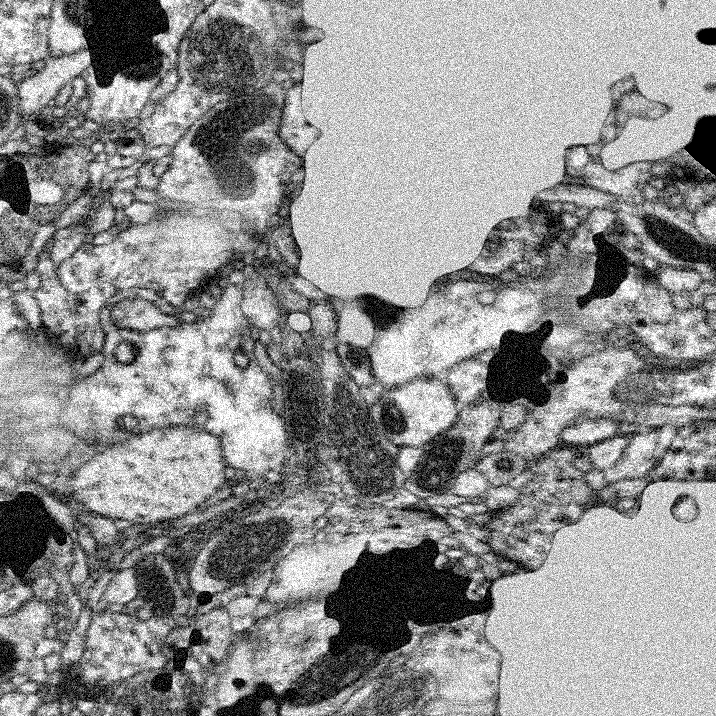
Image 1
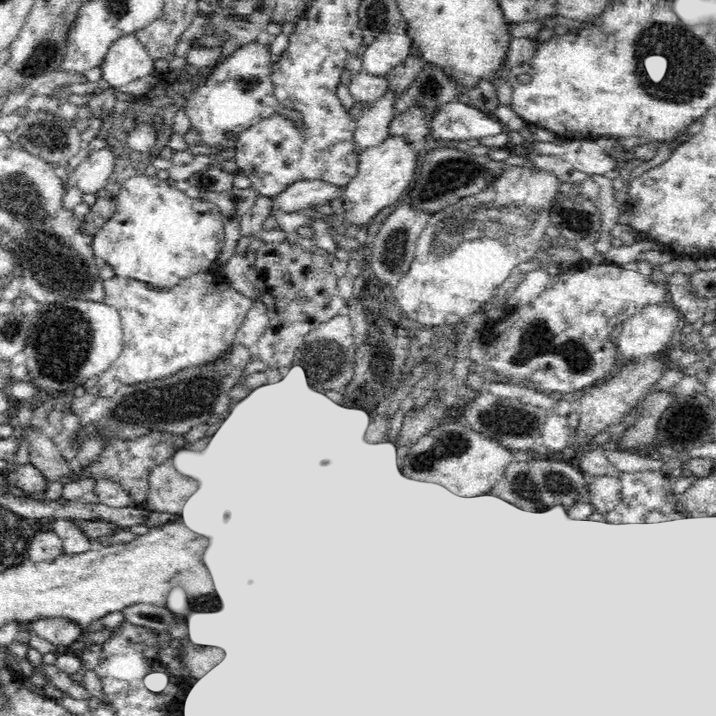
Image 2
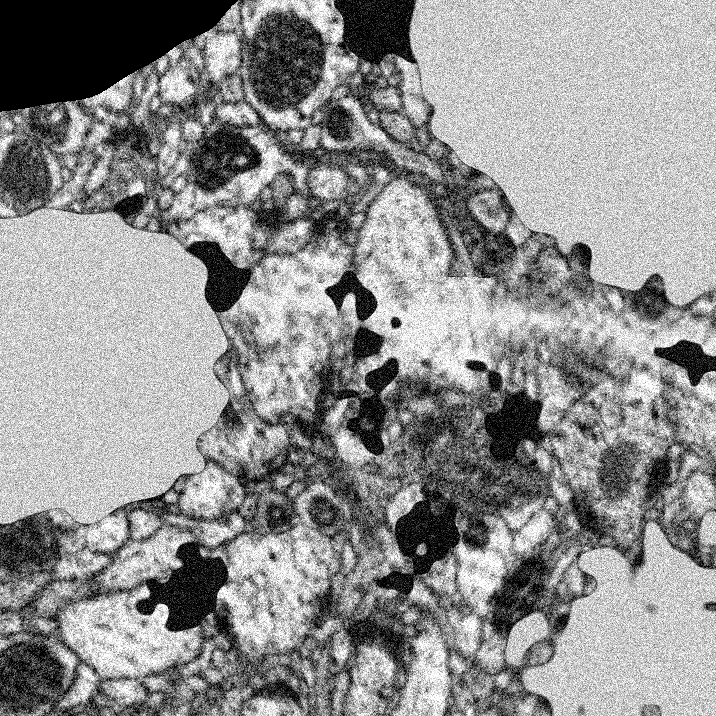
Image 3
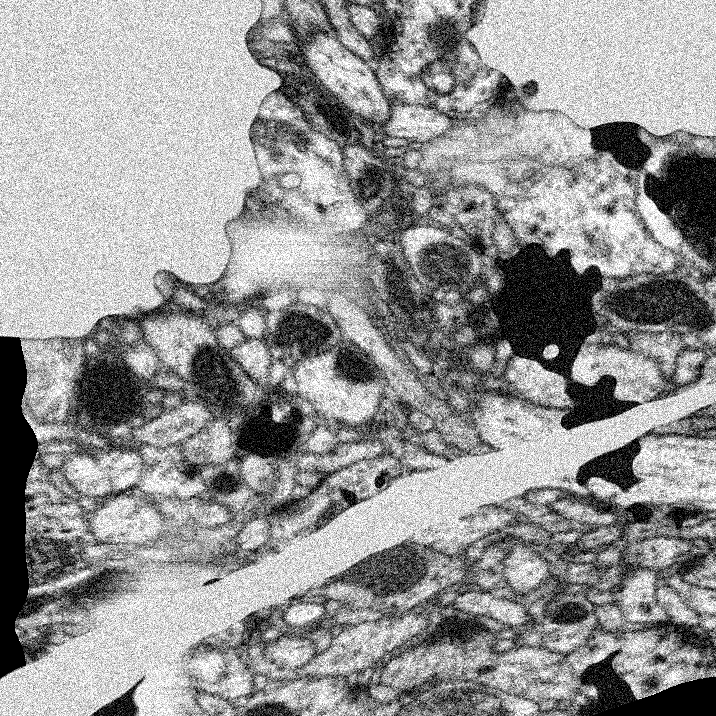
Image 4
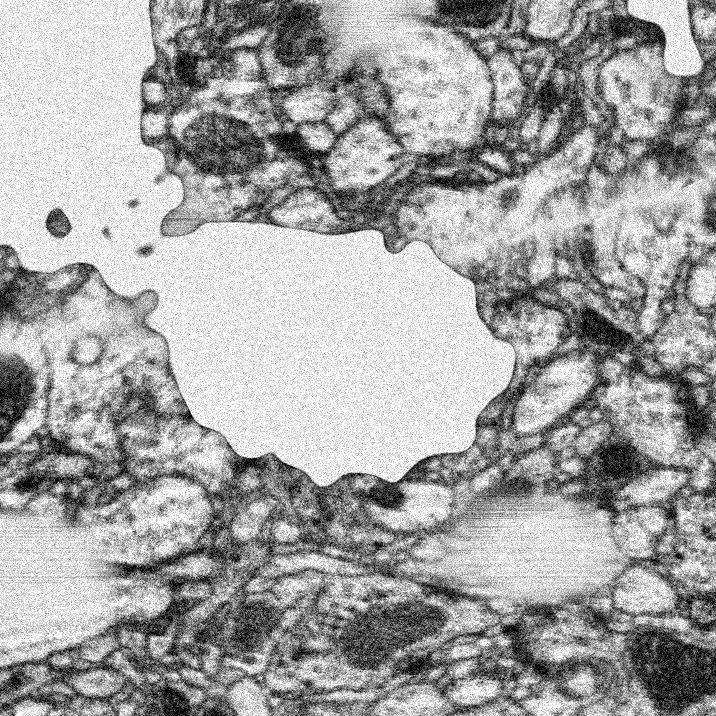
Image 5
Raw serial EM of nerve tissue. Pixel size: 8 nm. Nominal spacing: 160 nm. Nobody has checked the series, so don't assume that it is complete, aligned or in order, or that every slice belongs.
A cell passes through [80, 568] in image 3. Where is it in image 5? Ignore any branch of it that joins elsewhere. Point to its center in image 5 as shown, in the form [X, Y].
[348, 111]

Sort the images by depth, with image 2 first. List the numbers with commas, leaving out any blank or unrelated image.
2, 4, 5, 3, 1

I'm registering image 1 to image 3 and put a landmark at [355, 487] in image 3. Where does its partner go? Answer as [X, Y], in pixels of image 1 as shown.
[289, 276]

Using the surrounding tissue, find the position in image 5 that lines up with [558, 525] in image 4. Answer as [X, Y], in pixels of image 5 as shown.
[203, 637]

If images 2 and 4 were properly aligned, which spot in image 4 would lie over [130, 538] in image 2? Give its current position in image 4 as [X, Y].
[690, 439]

